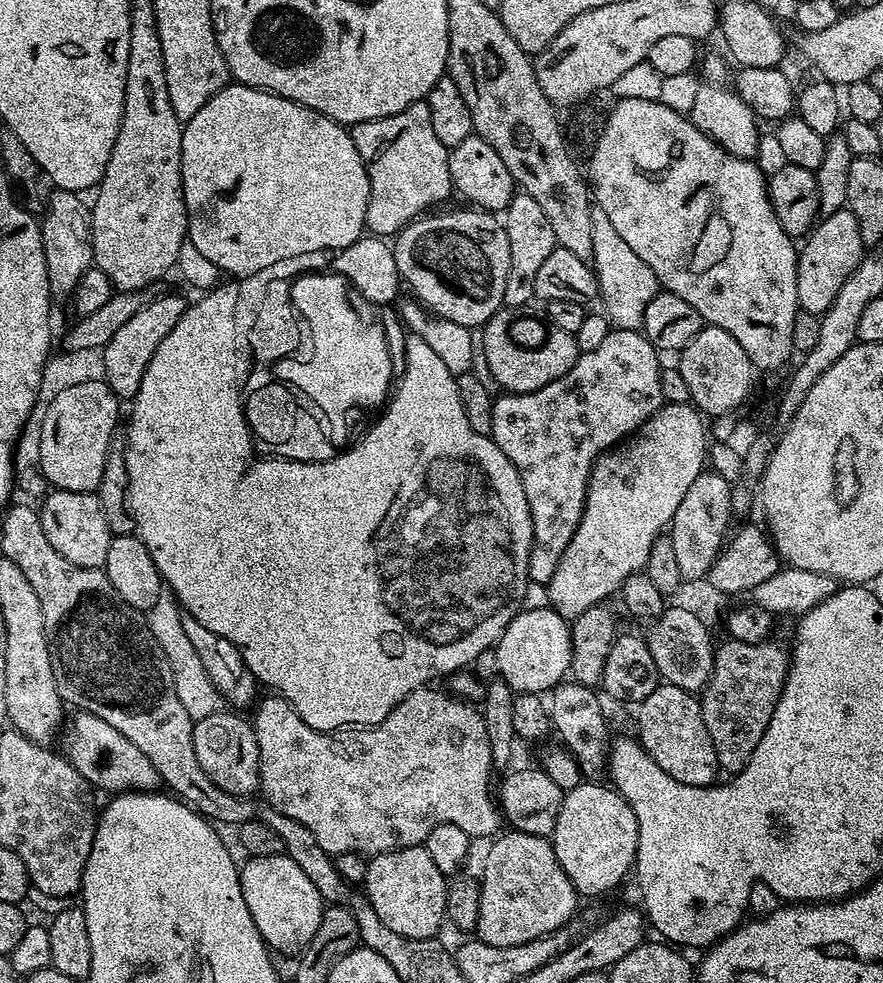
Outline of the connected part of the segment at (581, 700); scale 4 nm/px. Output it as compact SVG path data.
M563 680L546 692L541 700L547 716L552 722L556 734L562 738L561 743L571 753L577 763L577 769L588 778L596 778L605 771L607 763L608 740L604 710L600 704L601 697L593 688L573 680Z

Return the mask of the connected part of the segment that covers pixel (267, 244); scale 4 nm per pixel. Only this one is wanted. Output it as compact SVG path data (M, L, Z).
M229 82L222 90L218 90L218 94L214 94L214 98L210 98L210 102L206 102L206 106L202 106L202 110L198 110L198 114L194 114L194 118L190 118L183 125L184 133L182 134L182 190L184 191L184 201L186 202L186 210L188 211L188 234L187 239L192 240L194 246L198 246L198 251L203 257L208 258L219 270L229 271L236 278L242 276L252 276L255 272L260 274L267 273L268 267L279 262L284 258L294 258L296 254L308 254L311 251L318 250L339 250L350 246L358 237L365 235L366 232L366 210L368 209L368 199L370 198L370 182L368 181L368 171L362 162L362 158L358 154L358 150L352 141L352 133L343 124L337 124L336 121L324 116L321 112L310 110L301 104L295 104L293 100L287 100L281 96L275 96L272 92L264 92L260 88L251 88L245 84Z

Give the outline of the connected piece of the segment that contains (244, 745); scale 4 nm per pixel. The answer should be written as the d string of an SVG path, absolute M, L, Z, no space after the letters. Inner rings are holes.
M221 710L195 721L192 726L194 730L194 754L198 754L198 766L202 766L202 770L206 770L206 778L210 778L210 782L214 782L214 786L226 790L226 794L248 798L253 795L252 791L255 793L260 786L258 738L254 734L251 723L247 719L243 720L240 716L243 715L232 710Z

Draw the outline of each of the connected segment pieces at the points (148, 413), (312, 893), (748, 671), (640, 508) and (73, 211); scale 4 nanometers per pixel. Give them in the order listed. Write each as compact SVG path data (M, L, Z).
M236 282L230 285L221 284L205 291L199 297L201 300L197 304L189 303L185 307L182 318L178 318L178 323L174 325L174 330L170 330L170 334L166 334L166 338L162 338L158 350L154 350L154 358L150 358L150 366L146 366L146 374L142 374L142 386L138 386L138 394L130 402L132 413L128 416L128 440L125 439L123 445L126 474L128 475L127 507L133 516L134 532L150 550L150 558L154 558L154 566L160 572L161 581L166 585L167 591L176 597L181 609L198 622L202 622L202 626L206 626L206 630L219 636L225 636L240 651L244 665L256 675L257 681L263 687L265 684L268 690L271 690L275 695L283 696L284 699L288 700L293 710L302 718L302 722L306 722L306 726L319 732L338 732L353 726L371 726L382 722L382 718L386 718L386 714L390 714L390 710L394 710L394 706L398 706L398 702L402 702L402 698L406 698L414 690L431 685L436 682L439 676L448 678L454 672L467 669L472 666L468 664L474 663L487 648L488 651L495 649L496 643L500 640L500 635L506 630L506 626L510 626L512 619L522 610L522 605L525 603L525 601L523 602L524 595L527 594L528 588L530 589L528 563L532 553L532 515L530 514L530 506L526 502L526 490L522 486L522 478L518 474L518 470L514 470L514 464L510 462L510 458L506 458L506 454L502 454L502 450L498 450L498 446L493 442L491 436L483 436L478 434L478 430L471 428L470 421L466 419L466 410L462 410L462 398L458 398L456 377L450 374L450 370L446 370L446 362L442 362L442 358L438 358L438 354L434 354L434 350L430 350L430 346L426 346L426 342L422 342L422 338L415 334L409 335L406 342L406 370L398 378L398 383L395 385L386 407L379 413L381 416L378 416L375 421L376 432L372 432L372 436L368 436L368 440L364 440L364 448L352 448L352 456L344 456L344 460L332 460L332 464L320 464L318 466L262 462L262 458L256 456L256 451L252 445L254 432L244 416L242 391L240 392L239 386L236 385L236 340L238 344L236 306L240 300L239 286L240 284Z
M283 854L279 856L253 856L247 861L248 865L240 868L240 885L242 886L242 898L246 898L246 906L250 906L250 914L254 918L254 926L258 926L258 934L268 943L273 953L281 952L284 956L299 957L305 946L314 938L318 930L318 922L322 922L322 914L325 910L324 899L318 894L314 882L306 878L306 873L298 867L290 857Z
M731 638L725 641L716 649L716 665L699 702L720 768L735 774L750 762L750 754L754 754L758 742L762 742L762 734L766 734L766 726L770 726L774 706L778 706L778 698L788 677L790 652L775 638L758 642Z
M665 402L627 440L607 452L601 452L588 474L588 489L584 508L580 511L578 530L574 530L574 538L570 538L566 554L562 554L562 562L558 562L558 570L554 570L554 578L550 578L546 586L547 603L557 614L569 622L575 620L586 614L586 610L603 605L607 596L615 597L632 573L645 567L651 547L671 525L686 490L690 490L694 478L705 471L709 447L705 417L691 403Z
M53 189L44 216L41 217L40 233L43 252L46 254L47 280L53 299L68 299L75 293L78 282L93 267L92 214L89 205L79 193Z

